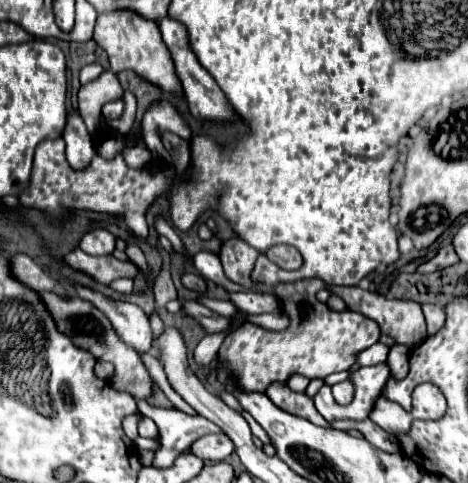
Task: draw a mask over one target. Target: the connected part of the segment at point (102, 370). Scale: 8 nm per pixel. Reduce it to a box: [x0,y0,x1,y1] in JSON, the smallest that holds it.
[94,361,114,380]

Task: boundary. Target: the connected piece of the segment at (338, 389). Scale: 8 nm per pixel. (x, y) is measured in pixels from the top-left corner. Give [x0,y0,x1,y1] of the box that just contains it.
[332,381,354,405]

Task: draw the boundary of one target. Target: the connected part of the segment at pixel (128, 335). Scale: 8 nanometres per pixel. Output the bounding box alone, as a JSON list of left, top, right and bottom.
[72,285,152,351]

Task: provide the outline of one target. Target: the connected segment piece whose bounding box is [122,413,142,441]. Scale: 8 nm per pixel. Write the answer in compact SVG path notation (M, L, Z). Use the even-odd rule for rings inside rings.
M134 413L134 415L130 415L128 419L124 419L124 433L134 441L136 437L138 437L138 423L140 423L140 413Z

